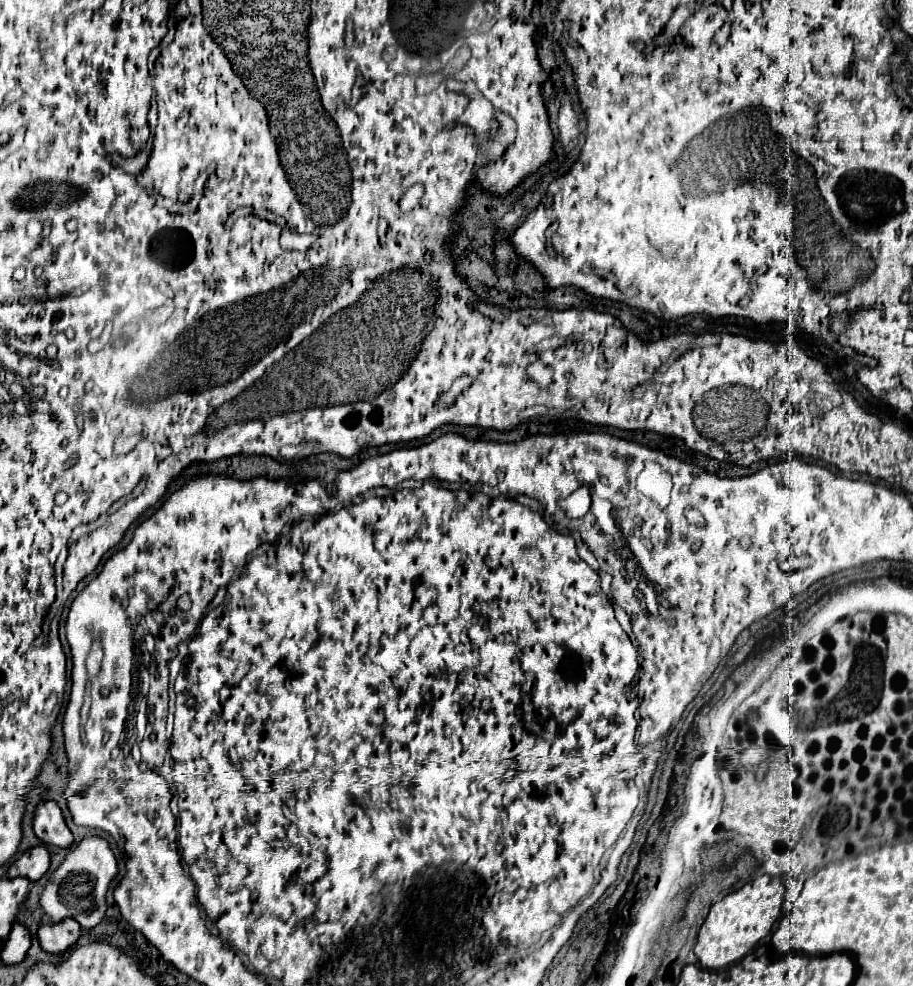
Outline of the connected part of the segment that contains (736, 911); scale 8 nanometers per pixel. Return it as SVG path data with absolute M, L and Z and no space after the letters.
M762 875L754 883L746 883L736 893L726 895L722 901L714 903L698 931L698 939L694 945L694 953L700 965L706 969L722 969L738 963L762 937L772 931L776 919L782 917L784 893L784 877Z

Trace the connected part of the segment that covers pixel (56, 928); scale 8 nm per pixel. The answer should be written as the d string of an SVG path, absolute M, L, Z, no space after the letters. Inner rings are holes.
M66 919L62 923L42 923L42 927L38 929L38 939L40 945L46 953L50 955L62 955L68 949L72 949L78 939L82 937L82 929L74 919Z

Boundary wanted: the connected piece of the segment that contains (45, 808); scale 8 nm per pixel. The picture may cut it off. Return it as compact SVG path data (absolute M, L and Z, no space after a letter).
M44 801L36 809L34 833L44 845L62 847L62 849L70 849L74 845L74 837L64 823L60 807L54 801Z

